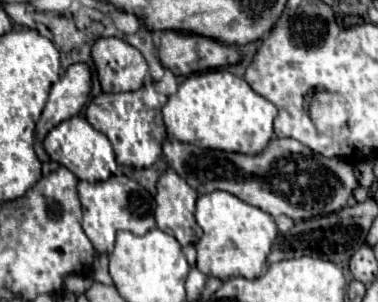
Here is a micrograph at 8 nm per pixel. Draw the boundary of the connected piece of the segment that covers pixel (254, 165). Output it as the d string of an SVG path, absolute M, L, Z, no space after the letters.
M272 138L268 148L258 156L202 150L194 144L168 140L164 156L174 172L178 172L198 194L224 190L248 204L262 208L270 216L286 214L292 220L306 220L336 212L348 204L360 186L354 166L344 158L324 158L298 140Z

